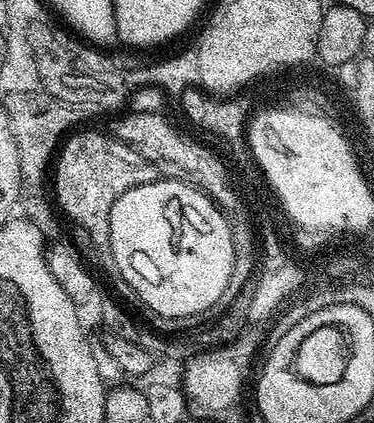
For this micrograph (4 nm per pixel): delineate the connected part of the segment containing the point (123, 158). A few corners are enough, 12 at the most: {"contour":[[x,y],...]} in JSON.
{"contour":[[105,133],[59,145],[54,200],[97,244],[157,165]]}

